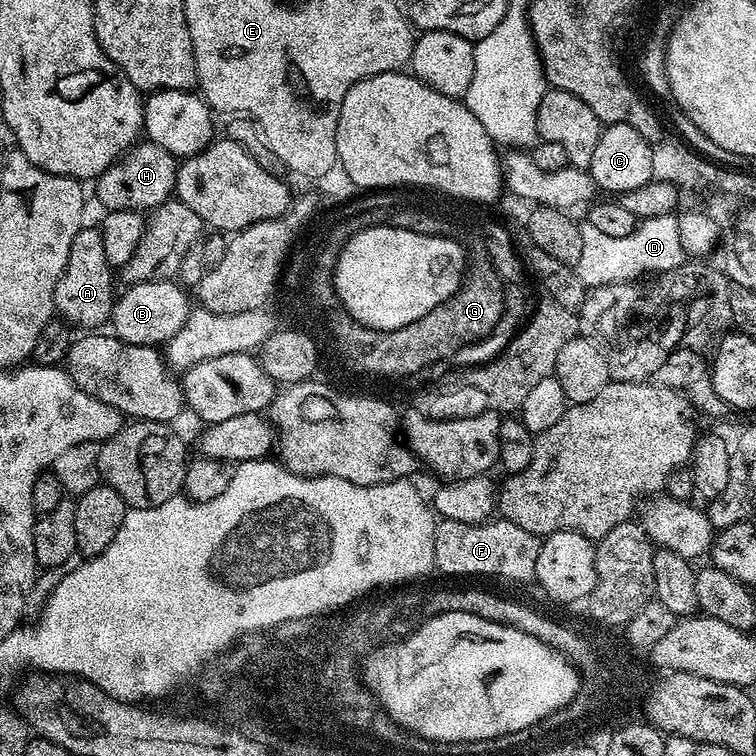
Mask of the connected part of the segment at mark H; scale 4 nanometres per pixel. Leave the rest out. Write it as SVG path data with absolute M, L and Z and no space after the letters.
M151 142L133 144L116 163L109 166L94 181L101 209L109 212L134 210L144 214L160 204L165 204L167 200L173 199L176 191L177 167L177 157L172 156L170 150L162 150L162 146Z

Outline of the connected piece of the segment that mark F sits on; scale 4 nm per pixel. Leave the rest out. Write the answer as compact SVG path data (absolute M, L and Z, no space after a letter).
M503 518L489 519L487 524L467 524L441 519L434 534L435 567L441 568L448 576L501 576L504 580L531 581L536 574L540 546L541 541L538 537Z

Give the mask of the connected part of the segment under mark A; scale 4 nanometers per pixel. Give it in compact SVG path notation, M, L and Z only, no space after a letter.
M85 226L78 230L78 234L74 234L74 242L70 242L70 258L66 258L66 270L62 270L62 278L58 278L58 286L54 290L54 312L59 319L67 322L69 325L75 326L77 324L78 327L84 328L80 330L100 330L100 328L109 323L112 318L112 306L114 303L114 291L112 292L112 276L114 280L114 269L111 268L106 262L106 253L102 246L102 234L100 233L99 227L96 226Z

